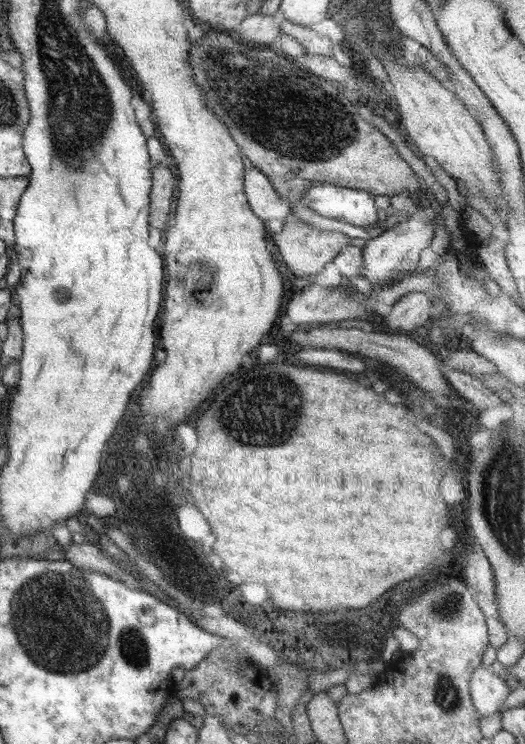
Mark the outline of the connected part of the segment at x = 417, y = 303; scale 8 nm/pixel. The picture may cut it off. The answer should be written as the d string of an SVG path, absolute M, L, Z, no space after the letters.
M408 294L392 305L393 309L383 317L383 324L409 334L429 321L433 306L430 294Z

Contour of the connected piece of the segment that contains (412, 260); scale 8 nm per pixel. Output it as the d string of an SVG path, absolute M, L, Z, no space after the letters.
M417 207L417 211L402 223L386 229L378 237L367 240L362 246L361 276L364 276L373 288L395 284L406 276L410 276L418 268L420 252L430 246L434 237L433 225L426 208Z

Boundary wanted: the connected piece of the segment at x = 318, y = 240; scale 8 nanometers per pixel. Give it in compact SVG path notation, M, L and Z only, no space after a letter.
M293 218L287 220L282 231L274 233L272 238L274 244L278 246L280 258L282 258L284 264L292 270L292 274L298 276L298 278L321 272L324 268L324 264L333 262L334 257L346 247L347 244L350 244L350 240L352 239L344 235L344 233L339 233L338 231L322 231Z

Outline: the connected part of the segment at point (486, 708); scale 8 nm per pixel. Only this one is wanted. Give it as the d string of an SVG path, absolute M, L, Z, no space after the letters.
M480 666L472 673L469 693L481 717L499 712L509 692L506 682L493 673L491 667Z

